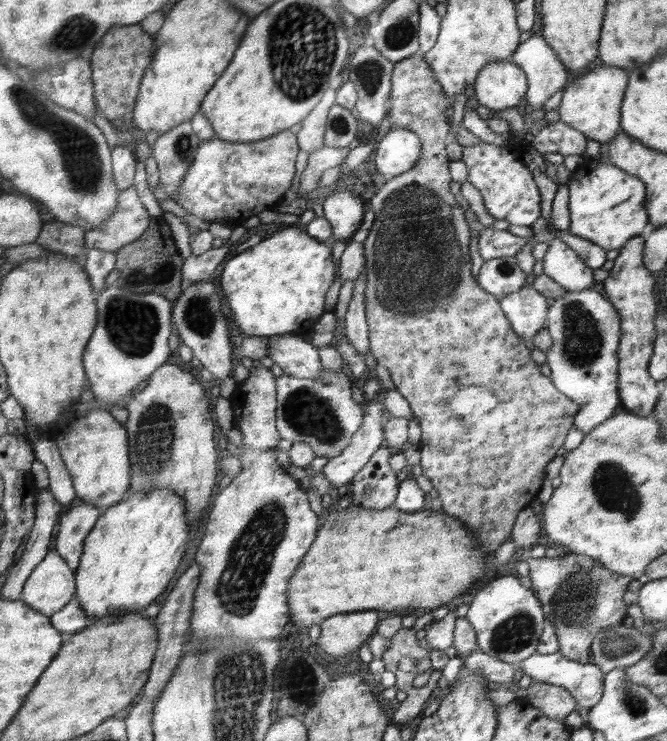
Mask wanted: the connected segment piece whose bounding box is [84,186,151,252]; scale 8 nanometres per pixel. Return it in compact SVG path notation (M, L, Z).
M130 186L118 196L116 209L106 221L102 221L98 227L85 230L84 246L88 250L98 248L108 252L117 251L144 234L150 221L151 216L140 202L136 188Z

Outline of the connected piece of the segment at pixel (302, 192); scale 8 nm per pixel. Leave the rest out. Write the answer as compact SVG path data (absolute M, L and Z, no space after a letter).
M324 146L308 153L308 164L300 177L298 188L300 198L306 197L306 193L317 188L320 177L325 170L334 168L344 161L344 157L350 153L350 147L332 148Z

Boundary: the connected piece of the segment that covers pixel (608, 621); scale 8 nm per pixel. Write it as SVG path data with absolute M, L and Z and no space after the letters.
M561 550L555 558L525 556L530 568L531 589L542 600L543 613L555 626L559 637L559 653L567 660L580 664L590 662L590 642L607 626L620 624L626 618L622 596L632 582L632 576L608 570L602 562L585 554Z

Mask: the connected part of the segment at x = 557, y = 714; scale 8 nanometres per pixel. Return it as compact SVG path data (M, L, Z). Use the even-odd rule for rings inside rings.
M532 681L527 687L525 703L539 707L550 718L564 722L565 718L577 708L572 694L562 686Z

